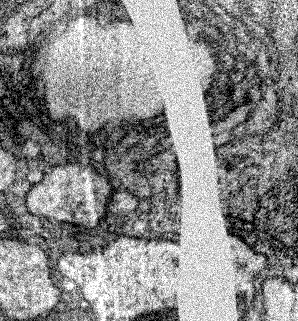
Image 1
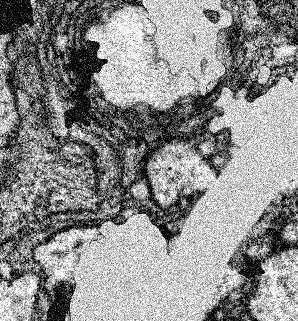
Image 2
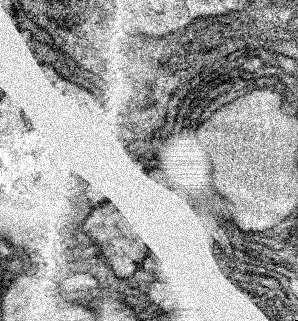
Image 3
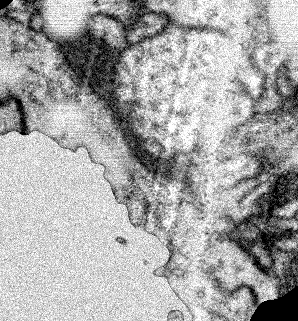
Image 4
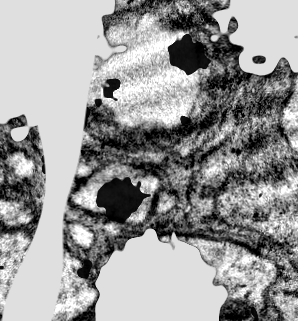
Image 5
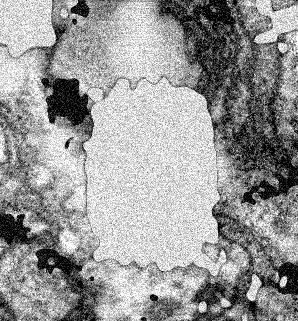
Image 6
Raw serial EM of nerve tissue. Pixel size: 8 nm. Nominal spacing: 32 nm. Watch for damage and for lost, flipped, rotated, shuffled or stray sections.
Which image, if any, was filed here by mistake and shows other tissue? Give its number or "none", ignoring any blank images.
4

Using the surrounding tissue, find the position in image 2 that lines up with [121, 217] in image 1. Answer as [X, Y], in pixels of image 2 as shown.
[142, 203]

